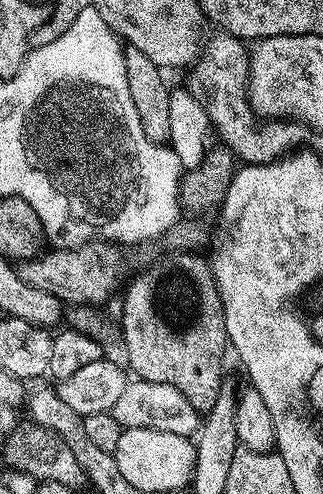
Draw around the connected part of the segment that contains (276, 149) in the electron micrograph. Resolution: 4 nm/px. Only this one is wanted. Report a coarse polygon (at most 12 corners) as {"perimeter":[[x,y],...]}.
{"perimeter":[[224,31],[191,66],[209,124],[235,155],[276,161],[294,122],[259,120],[249,101],[251,53]]}

